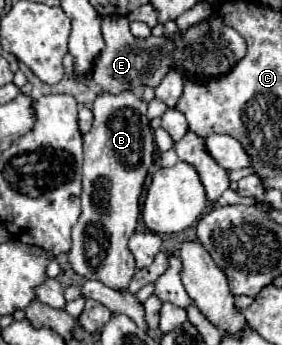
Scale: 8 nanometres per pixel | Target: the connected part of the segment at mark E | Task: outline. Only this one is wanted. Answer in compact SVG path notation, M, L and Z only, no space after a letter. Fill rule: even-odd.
M106 16L102 20L102 36L106 48L94 60L94 74L90 74L84 84L106 94L120 94L126 90L140 92L142 86L158 88L168 72L180 72L184 80L220 78L246 56L246 40L232 26L224 26L220 16L192 24L184 34L176 34L174 38L164 34L134 38L126 16Z

